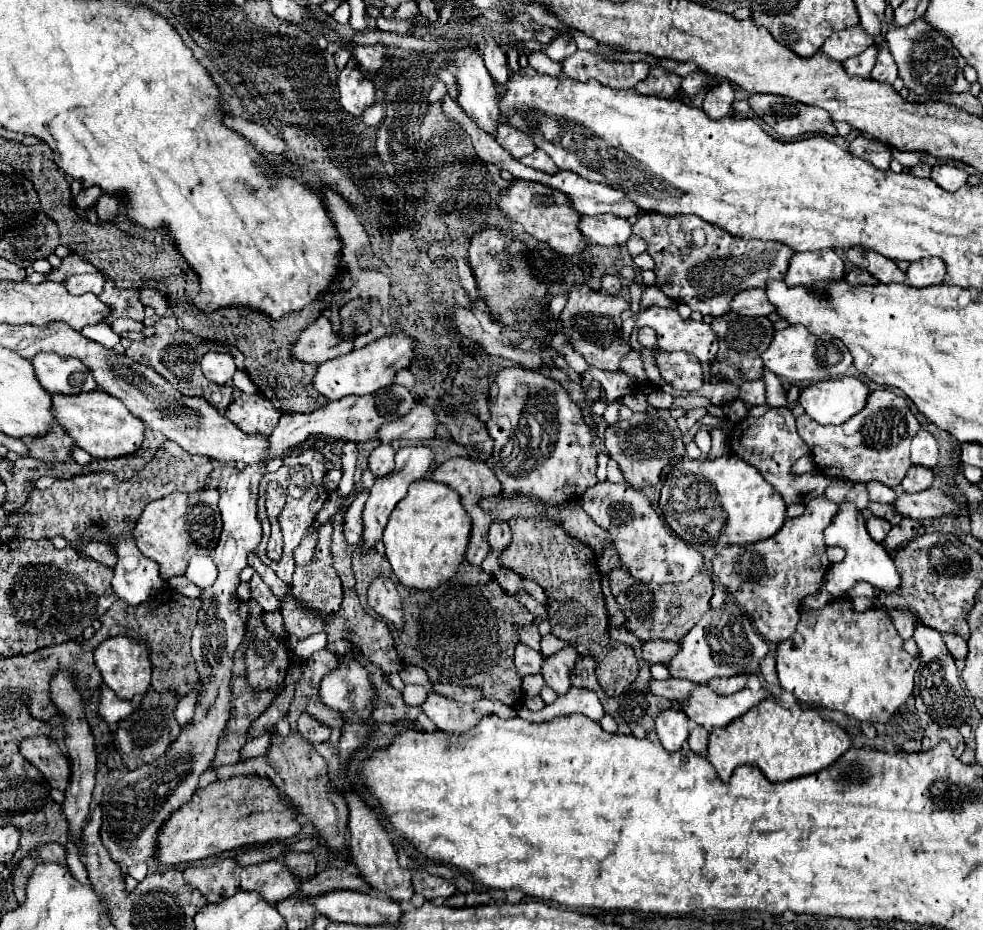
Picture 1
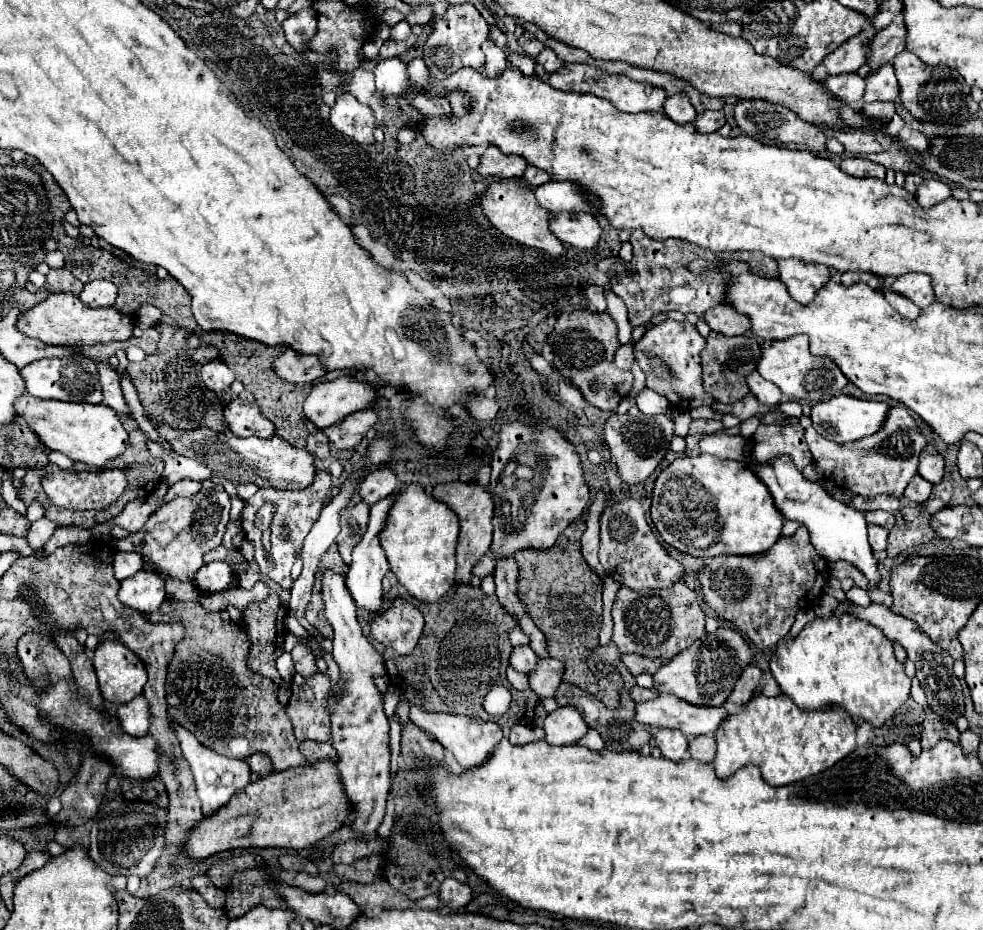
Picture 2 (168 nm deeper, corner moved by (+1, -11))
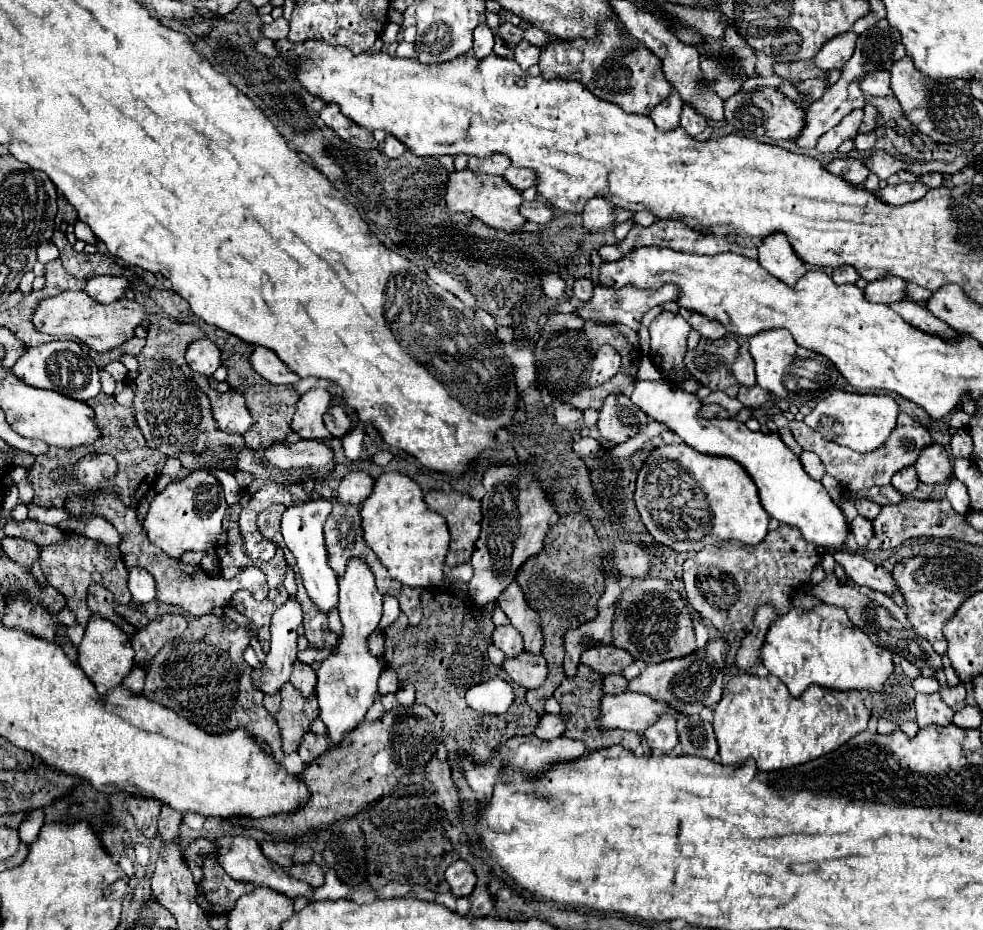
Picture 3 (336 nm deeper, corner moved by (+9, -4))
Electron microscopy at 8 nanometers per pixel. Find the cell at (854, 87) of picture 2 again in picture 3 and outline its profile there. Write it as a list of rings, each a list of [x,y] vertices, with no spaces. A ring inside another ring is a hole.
[[[824,77],[806,79],[806,81],[800,81],[800,83],[796,85],[796,89],[804,95],[804,99],[806,99],[808,103],[816,101],[816,97],[822,97],[822,93],[824,93],[826,87],[828,87],[828,79],[824,79]]]

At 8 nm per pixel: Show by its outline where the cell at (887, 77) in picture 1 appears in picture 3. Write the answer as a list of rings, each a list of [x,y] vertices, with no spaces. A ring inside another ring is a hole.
[[[888,71],[870,73],[868,77],[864,77],[864,81],[860,83],[860,87],[862,87],[862,91],[866,95],[872,95],[872,97],[890,95],[890,73]]]

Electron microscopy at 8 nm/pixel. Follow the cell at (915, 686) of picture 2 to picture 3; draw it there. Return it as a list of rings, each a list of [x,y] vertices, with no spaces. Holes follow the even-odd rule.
[[[916,693],[914,699],[916,721],[920,727],[928,725],[950,725],[954,711],[940,699],[938,693]]]

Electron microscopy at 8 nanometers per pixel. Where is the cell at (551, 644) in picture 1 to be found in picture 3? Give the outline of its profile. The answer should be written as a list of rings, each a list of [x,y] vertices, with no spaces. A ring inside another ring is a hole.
[[[512,581],[502,595],[498,597],[498,607],[506,613],[510,623],[518,629],[524,639],[524,647],[530,653],[540,653],[542,649],[542,633],[540,633],[540,619],[534,609],[524,599],[524,593],[516,581]]]

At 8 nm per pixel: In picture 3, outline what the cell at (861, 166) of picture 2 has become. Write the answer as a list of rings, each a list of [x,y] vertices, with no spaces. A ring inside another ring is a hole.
[[[840,157],[840,159],[832,159],[826,169],[834,175],[840,175],[842,179],[854,183],[854,185],[862,185],[866,181],[866,177],[870,175],[868,167],[854,157]]]

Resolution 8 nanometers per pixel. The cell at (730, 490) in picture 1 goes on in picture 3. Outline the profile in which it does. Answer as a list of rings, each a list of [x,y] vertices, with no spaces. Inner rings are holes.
[[[672,443],[656,447],[648,459],[644,461],[638,479],[636,479],[636,507],[642,515],[642,521],[648,533],[662,545],[674,551],[700,551],[706,545],[714,545],[720,541],[740,541],[746,545],[760,543],[768,533],[768,513],[760,505],[758,489],[754,481],[748,477],[746,469],[732,461],[730,457],[704,455],[686,443]]]

